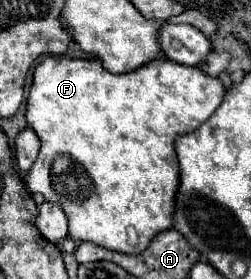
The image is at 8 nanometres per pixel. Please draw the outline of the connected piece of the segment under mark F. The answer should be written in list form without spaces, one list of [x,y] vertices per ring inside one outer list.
[[[49,56],[35,68],[33,84],[31,84],[29,98],[27,98],[27,114],[25,114],[27,124],[33,128],[33,132],[41,140],[41,152],[25,176],[27,192],[43,194],[45,200],[55,202],[63,208],[63,212],[69,218],[69,236],[73,240],[81,240],[81,242],[89,240],[107,250],[115,250],[115,252],[123,252],[123,254],[141,254],[159,232],[173,228],[175,194],[179,188],[179,160],[175,154],[175,138],[197,130],[219,108],[223,96],[225,96],[225,88],[219,78],[213,78],[199,68],[181,66],[167,58],[153,60],[153,62],[145,64],[145,68],[139,68],[139,70],[133,70],[127,74],[111,74],[101,66],[101,60],[73,60],[67,56]]]

